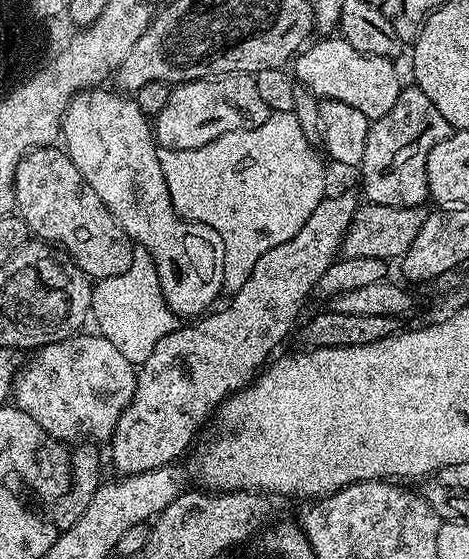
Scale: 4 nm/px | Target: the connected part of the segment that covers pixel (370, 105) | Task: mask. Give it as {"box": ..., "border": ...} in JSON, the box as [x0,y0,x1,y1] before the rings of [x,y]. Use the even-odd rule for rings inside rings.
{"box":[292,38,404,122],"border":[[[322,38],[319,44],[311,43],[309,47],[298,53],[292,64],[295,81],[303,84],[309,92],[322,100],[344,102],[344,106],[352,106],[352,110],[360,110],[360,114],[367,116],[371,122],[388,114],[388,110],[396,106],[396,98],[404,87],[403,81],[398,81],[398,72],[394,69],[395,61],[360,54],[360,50],[352,50],[352,46],[348,46],[346,40],[330,39],[334,38]]]}

